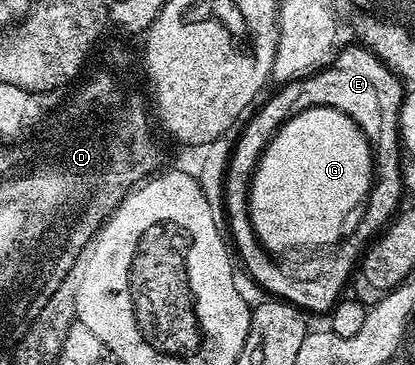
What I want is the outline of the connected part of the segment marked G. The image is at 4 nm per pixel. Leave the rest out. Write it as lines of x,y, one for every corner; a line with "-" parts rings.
315,106
293,115
269,142
249,187
249,219
266,250
305,252
336,245
339,225
352,207
364,202
373,181
373,155
362,130
345,113

